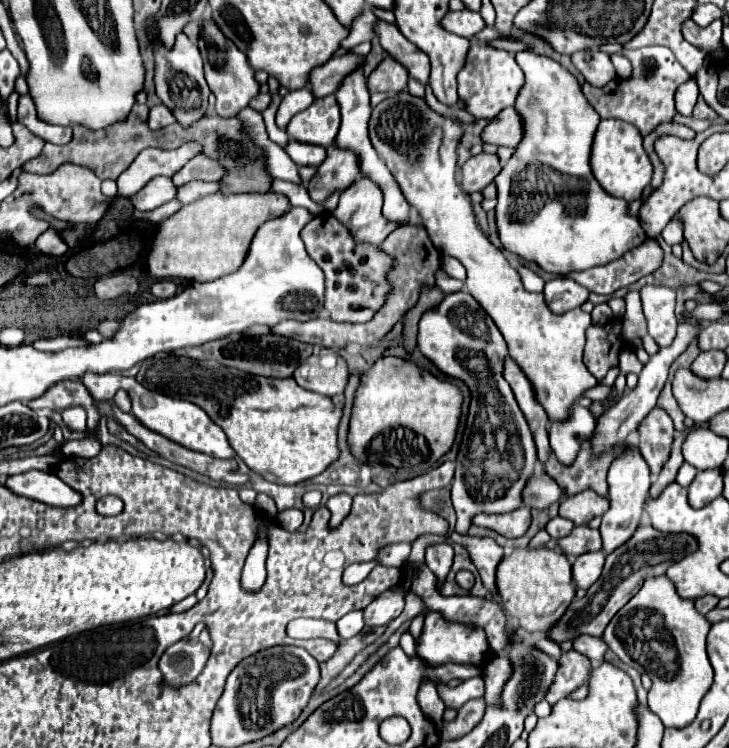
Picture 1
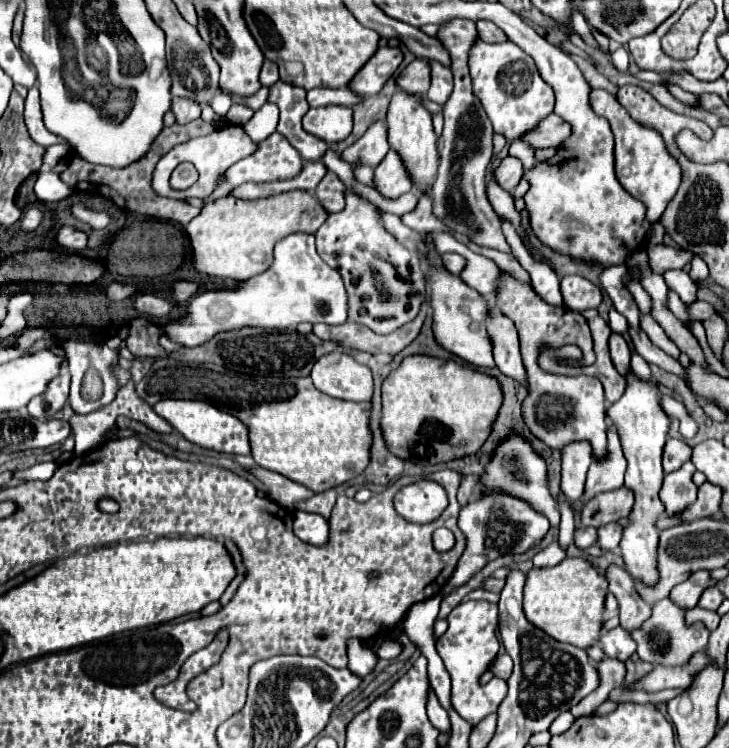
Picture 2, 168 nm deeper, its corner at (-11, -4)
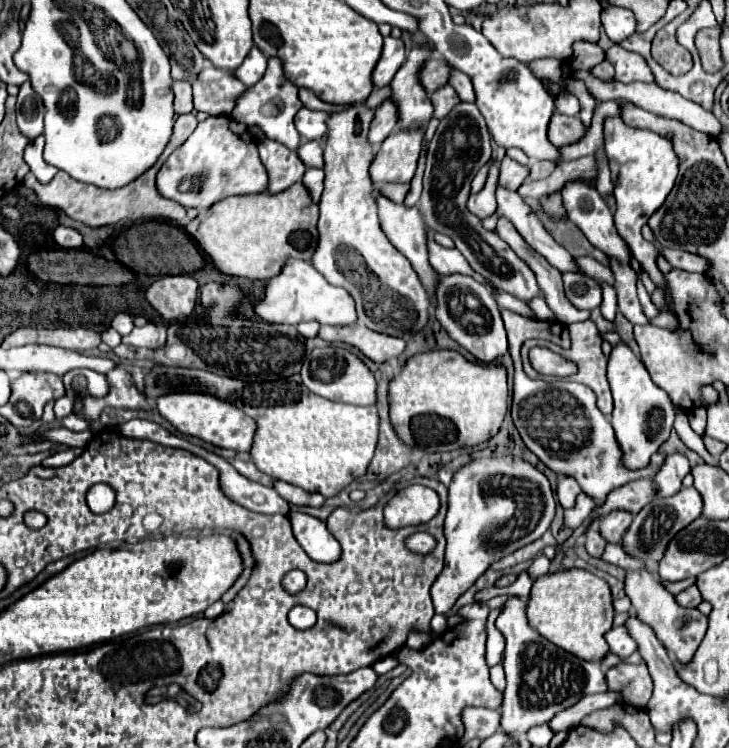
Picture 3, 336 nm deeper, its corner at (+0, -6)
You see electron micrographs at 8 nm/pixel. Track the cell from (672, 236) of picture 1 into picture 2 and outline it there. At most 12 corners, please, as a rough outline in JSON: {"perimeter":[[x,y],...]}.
{"perimeter":[[694,255],[690,277],[696,283],[710,279],[706,263]]}

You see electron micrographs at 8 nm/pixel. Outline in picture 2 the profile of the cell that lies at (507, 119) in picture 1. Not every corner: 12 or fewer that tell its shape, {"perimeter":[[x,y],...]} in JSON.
{"perimeter":[[552,113],[524,141],[536,149],[560,147],[570,125]]}

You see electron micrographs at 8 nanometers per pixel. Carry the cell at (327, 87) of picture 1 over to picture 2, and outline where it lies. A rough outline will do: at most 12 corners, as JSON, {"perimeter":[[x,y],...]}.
{"perimeter":[[380,45],[352,79],[358,95],[376,95],[394,75],[404,55]]}

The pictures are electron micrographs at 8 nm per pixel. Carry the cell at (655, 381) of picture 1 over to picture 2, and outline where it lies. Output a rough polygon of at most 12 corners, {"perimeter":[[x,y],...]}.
{"perimeter":[[608,427],[608,455],[592,463],[582,503],[624,485],[620,437]]}

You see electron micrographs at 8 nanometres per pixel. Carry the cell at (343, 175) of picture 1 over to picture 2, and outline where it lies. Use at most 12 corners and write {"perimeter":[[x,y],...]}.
{"perimeter":[[380,119],[342,157],[376,167],[388,153]]}

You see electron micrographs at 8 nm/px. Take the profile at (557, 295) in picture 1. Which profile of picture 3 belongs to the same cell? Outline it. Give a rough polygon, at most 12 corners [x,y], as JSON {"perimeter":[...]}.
{"perimeter":[[563,273],[565,295],[577,309],[601,303],[599,283],[581,273]]}

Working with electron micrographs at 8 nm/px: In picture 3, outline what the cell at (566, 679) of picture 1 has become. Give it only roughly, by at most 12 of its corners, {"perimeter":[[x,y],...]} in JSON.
{"perimeter":[[617,663],[607,687],[645,709],[653,681],[645,665]]}

